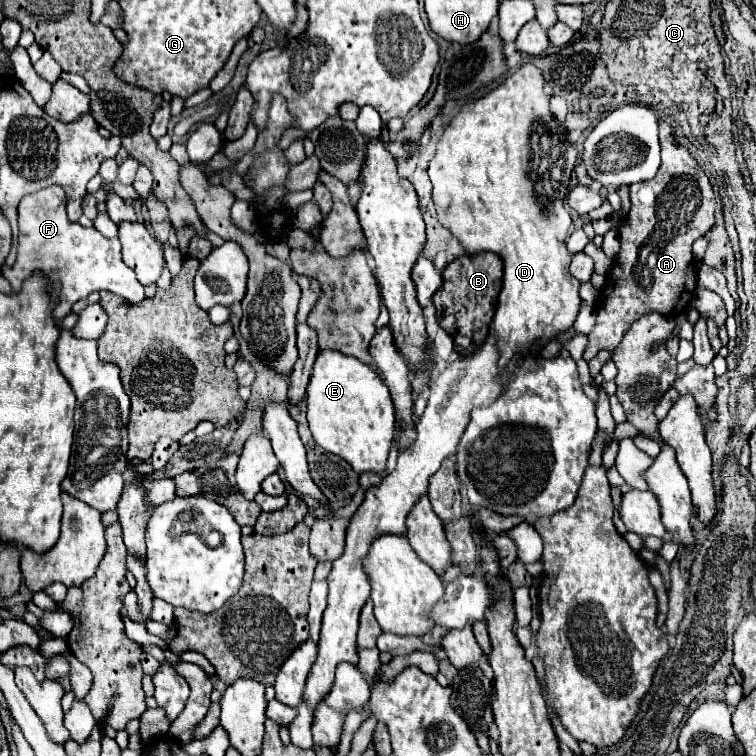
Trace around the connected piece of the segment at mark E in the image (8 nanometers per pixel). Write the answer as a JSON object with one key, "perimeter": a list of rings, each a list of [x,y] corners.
{"perimeter":[[[324,349],[316,357],[306,401],[310,431],[322,449],[348,461],[358,475],[386,469],[396,419],[388,385],[374,369],[356,357]]]}

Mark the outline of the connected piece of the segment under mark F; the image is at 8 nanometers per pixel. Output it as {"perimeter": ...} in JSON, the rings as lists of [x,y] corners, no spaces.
{"perimeter":[[[58,185],[46,187],[24,197],[18,207],[18,223],[20,223],[18,259],[12,269],[2,267],[2,275],[10,281],[12,291],[18,293],[26,277],[30,277],[34,271],[44,273],[48,285],[52,285],[50,289],[54,297],[52,315],[56,321],[62,321],[72,311],[72,305],[80,299],[86,299],[92,291],[112,291],[132,305],[144,299],[144,287],[140,285],[132,269],[122,261],[118,237],[108,239],[94,227],[86,229],[80,223],[72,223],[66,215],[66,195],[62,187]]]}

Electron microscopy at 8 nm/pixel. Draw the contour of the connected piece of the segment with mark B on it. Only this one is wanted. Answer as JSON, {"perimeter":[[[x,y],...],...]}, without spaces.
{"perimeter":[[[494,253],[464,255],[442,271],[442,287],[434,293],[438,325],[450,333],[458,355],[476,353],[490,335],[490,323],[496,311],[498,293],[502,289],[502,261]]]}

